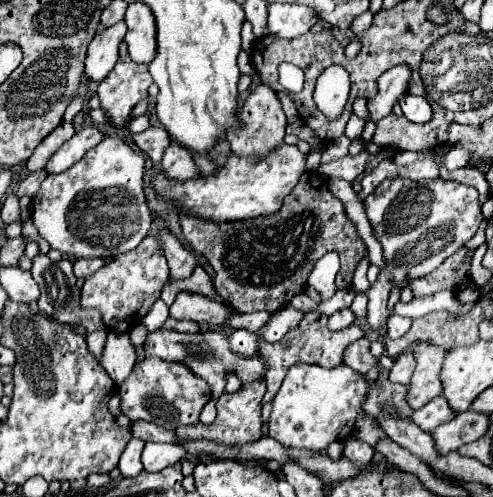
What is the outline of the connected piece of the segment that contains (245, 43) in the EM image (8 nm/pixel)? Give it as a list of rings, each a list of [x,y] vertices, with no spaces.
[[[245,20],[242,31],[241,31],[241,38],[242,38],[242,48],[245,51],[251,51],[254,44],[255,40],[257,39],[256,36],[254,36],[252,25],[250,22]]]

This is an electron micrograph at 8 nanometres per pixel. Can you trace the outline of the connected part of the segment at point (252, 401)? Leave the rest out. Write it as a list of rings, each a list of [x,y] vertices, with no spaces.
[[[256,380],[250,384],[244,384],[238,392],[228,394],[224,392],[218,400],[216,400],[216,408],[218,408],[218,416],[210,426],[204,424],[194,424],[194,426],[180,426],[176,428],[176,434],[180,438],[206,438],[206,440],[216,440],[220,444],[248,444],[248,442],[256,442],[262,438],[262,396],[266,392],[266,380]]]

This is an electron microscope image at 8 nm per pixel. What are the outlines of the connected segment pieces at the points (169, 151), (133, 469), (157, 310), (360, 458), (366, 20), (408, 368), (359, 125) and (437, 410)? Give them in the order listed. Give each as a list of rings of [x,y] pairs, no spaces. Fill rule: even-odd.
[[[170,144],[166,148],[160,168],[162,168],[162,172],[168,174],[168,178],[174,178],[174,180],[190,180],[190,178],[200,176],[200,172],[196,172],[196,176],[192,176],[192,156],[186,148],[180,148],[178,144]]]
[[[132,438],[120,458],[120,472],[122,476],[136,476],[140,470],[142,470],[142,460],[140,460],[140,454],[142,454],[142,448],[144,448],[144,440],[138,440],[138,438]]]
[[[157,300],[148,314],[142,319],[142,323],[146,326],[149,332],[158,330],[169,317],[169,308],[161,300]]]
[[[350,436],[344,442],[344,456],[348,456],[348,460],[356,460],[356,462],[364,464],[374,458],[374,448],[370,444],[358,440],[356,436]]]
[[[369,10],[360,14],[354,19],[349,30],[352,31],[354,36],[364,33],[372,25],[373,17],[374,14]]]
[[[412,350],[402,352],[402,354],[396,358],[396,362],[394,362],[392,370],[390,370],[390,380],[392,380],[392,382],[398,382],[398,384],[408,384],[410,376],[412,376],[412,372],[414,372],[414,364],[416,364],[414,352],[412,352]]]
[[[352,114],[348,120],[348,126],[346,126],[346,136],[348,136],[350,140],[358,138],[358,136],[362,134],[362,130],[364,130],[364,124],[366,124],[366,122],[364,122],[360,116]]]
[[[436,396],[428,404],[424,404],[422,408],[412,412],[412,422],[418,428],[422,428],[424,432],[432,432],[432,428],[448,422],[450,418],[454,418],[454,412],[452,412],[452,408],[448,408],[448,404],[444,404],[442,396]]]

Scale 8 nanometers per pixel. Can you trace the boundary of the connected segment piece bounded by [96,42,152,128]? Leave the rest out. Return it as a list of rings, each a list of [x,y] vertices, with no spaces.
[[[120,44],[120,58],[114,70],[98,84],[98,98],[100,108],[104,110],[106,118],[116,126],[122,128],[128,124],[132,116],[132,108],[148,96],[148,88],[152,84],[152,76],[148,66],[136,64],[128,56],[128,48]]]

